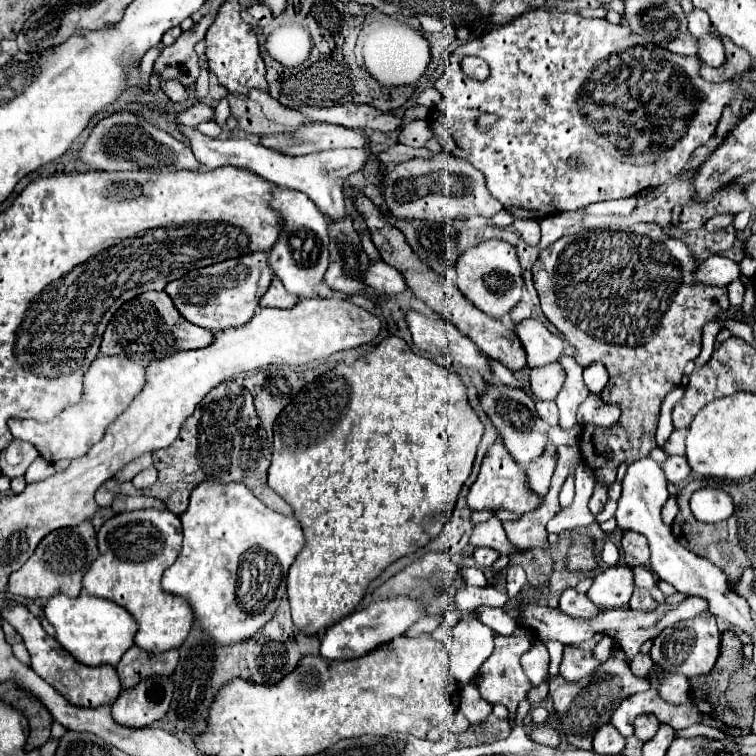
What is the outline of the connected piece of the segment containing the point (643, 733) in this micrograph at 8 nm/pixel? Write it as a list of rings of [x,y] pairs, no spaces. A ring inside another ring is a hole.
[[[640,715],[640,717],[636,717],[636,721],[634,721],[634,729],[636,729],[634,735],[636,735],[640,741],[648,741],[650,737],[654,737],[658,725],[660,725],[660,723],[658,723],[656,717],[652,717],[652,715]]]

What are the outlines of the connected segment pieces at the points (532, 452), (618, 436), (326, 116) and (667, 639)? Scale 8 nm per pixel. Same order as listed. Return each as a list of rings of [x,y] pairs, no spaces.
[[[500,381],[484,383],[484,393],[478,397],[478,405],[488,415],[488,419],[496,427],[498,435],[504,439],[504,447],[508,449],[508,453],[520,465],[526,465],[542,455],[542,451],[546,447],[546,431],[550,427],[538,417],[534,401],[526,391],[506,387]]]
[[[654,223],[634,225],[632,231],[634,233],[584,231],[580,237],[576,237],[576,233],[564,235],[544,249],[532,267],[542,313],[576,349],[574,359],[580,365],[604,363],[610,373],[610,381],[602,391],[602,401],[618,405],[622,409],[622,417],[612,427],[592,429],[588,433],[592,451],[602,459],[602,465],[594,469],[594,475],[606,487],[614,483],[618,463],[648,457],[656,447],[654,433],[664,397],[680,383],[684,365],[700,355],[702,327],[708,321],[714,321],[720,311],[728,309],[726,287],[710,287],[694,281],[698,263],[688,245],[664,233],[662,227]]]
[[[338,105],[330,109],[320,109],[320,107],[308,107],[300,109],[304,115],[308,115],[310,121],[328,121],[328,123],[338,123],[344,127],[366,127],[366,129],[378,129],[378,131],[394,131],[400,127],[400,119],[382,113],[370,105]]]
[[[702,613],[694,619],[680,621],[674,627],[664,629],[664,633],[660,633],[660,637],[654,639],[650,651],[652,661],[660,665],[664,671],[682,673],[688,679],[710,673],[710,669],[718,659],[718,653],[720,653],[720,631],[716,625],[716,617],[712,617],[712,613]]]

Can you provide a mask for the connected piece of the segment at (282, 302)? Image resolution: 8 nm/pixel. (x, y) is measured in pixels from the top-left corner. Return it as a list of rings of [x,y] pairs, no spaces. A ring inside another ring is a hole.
[[[276,277],[270,285],[270,289],[262,295],[260,299],[260,305],[262,307],[278,307],[278,309],[292,309],[292,305],[296,305],[298,297],[286,293],[282,281]]]

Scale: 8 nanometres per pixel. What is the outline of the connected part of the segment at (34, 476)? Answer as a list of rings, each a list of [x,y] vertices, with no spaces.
[[[38,457],[38,459],[36,459],[36,461],[26,469],[24,479],[26,479],[26,483],[36,483],[36,481],[42,481],[42,479],[50,477],[52,473],[54,473],[52,463],[42,461],[42,457]]]

